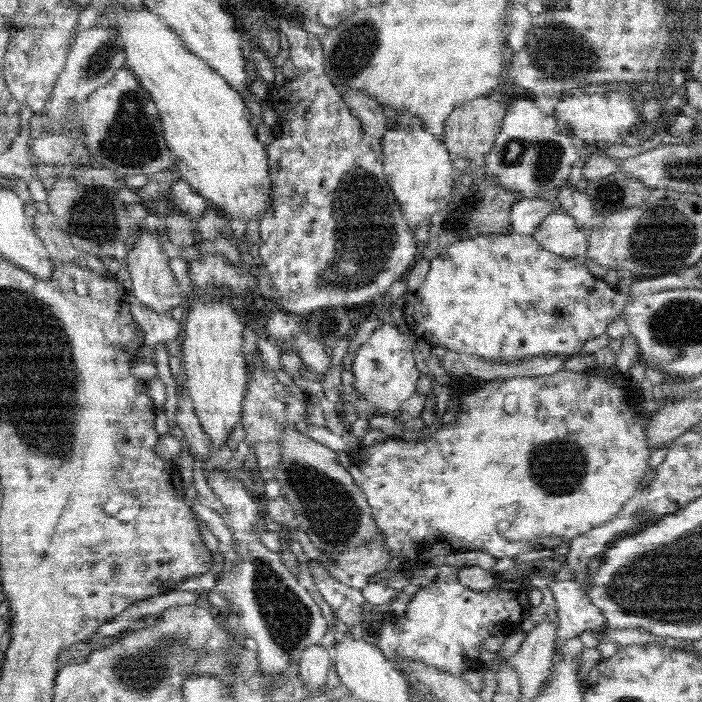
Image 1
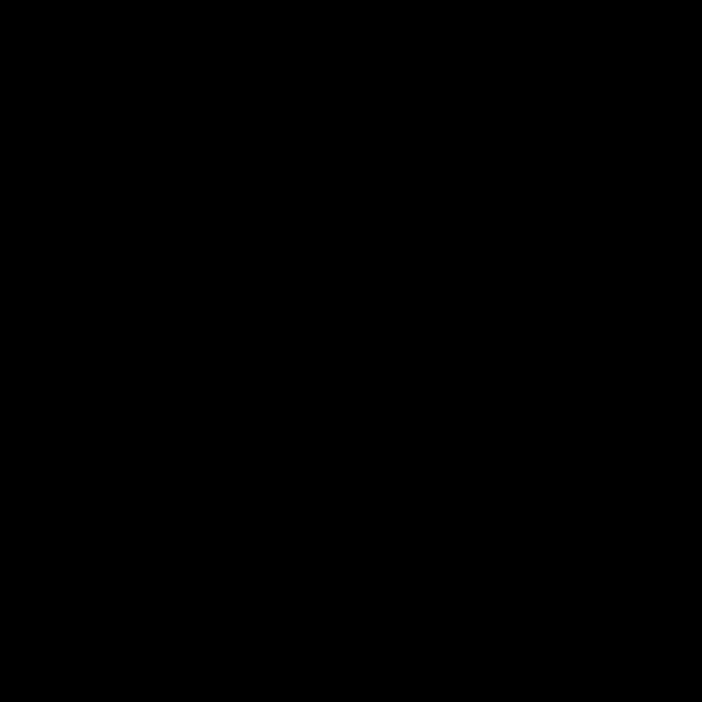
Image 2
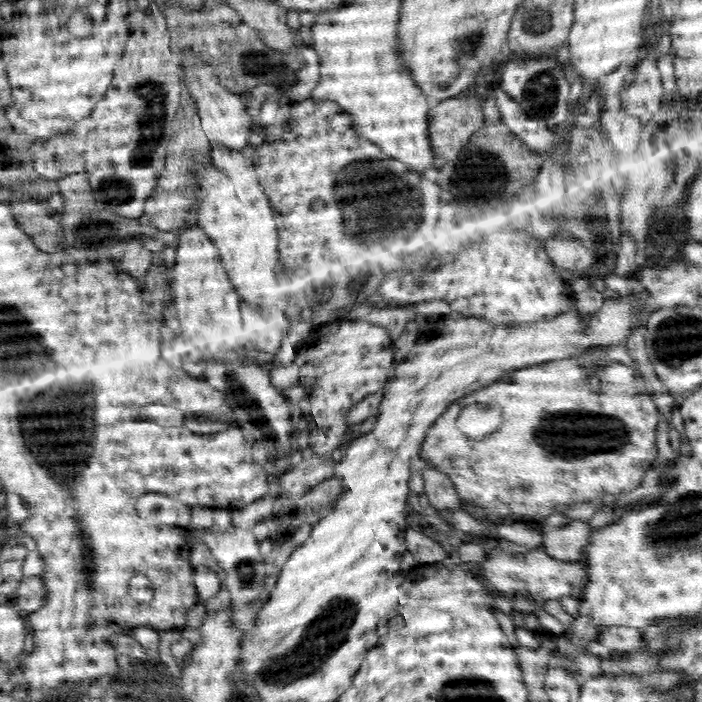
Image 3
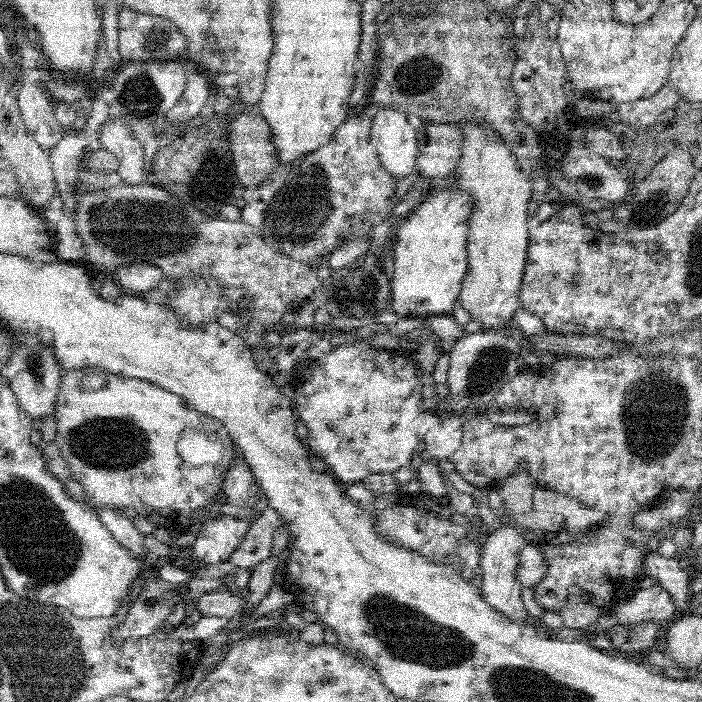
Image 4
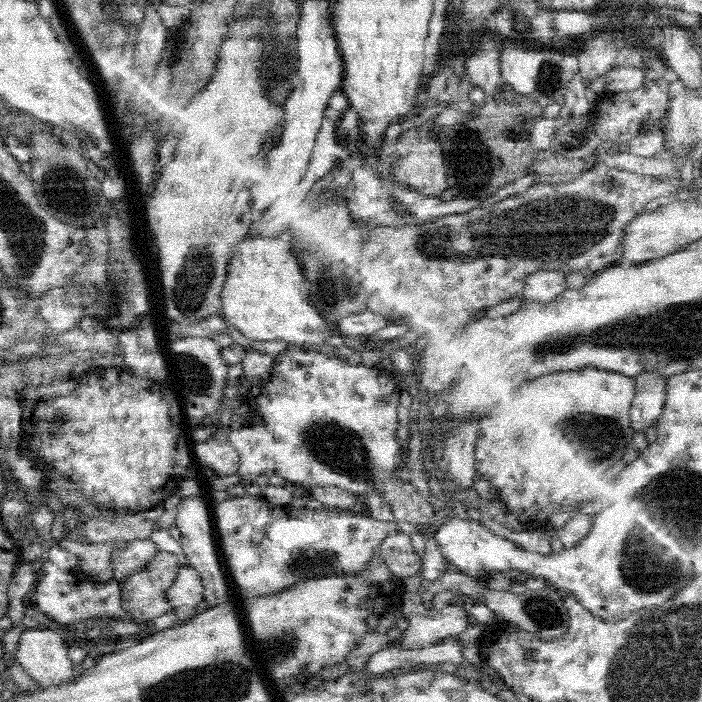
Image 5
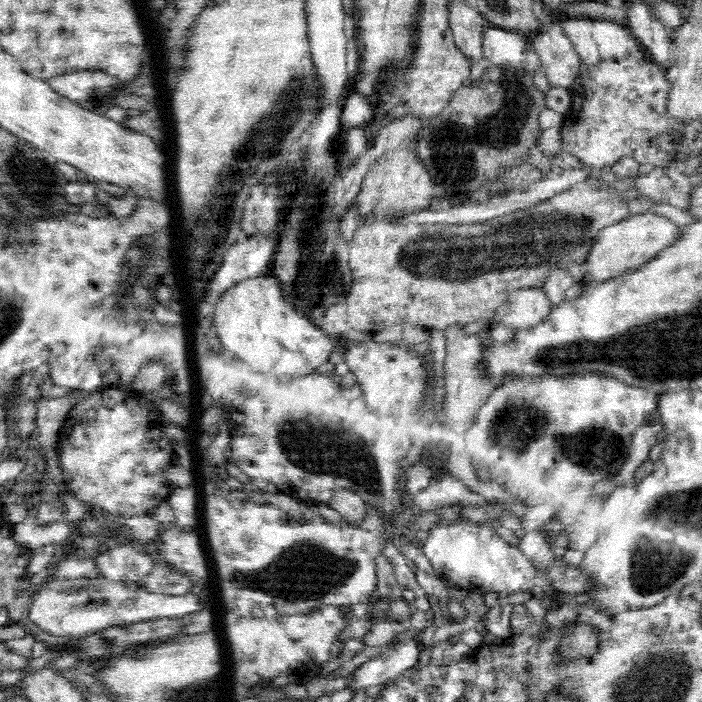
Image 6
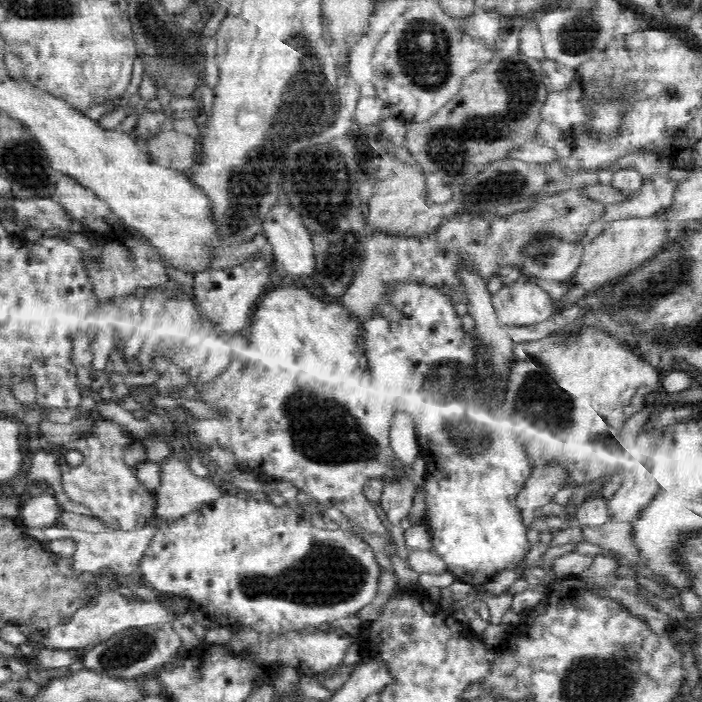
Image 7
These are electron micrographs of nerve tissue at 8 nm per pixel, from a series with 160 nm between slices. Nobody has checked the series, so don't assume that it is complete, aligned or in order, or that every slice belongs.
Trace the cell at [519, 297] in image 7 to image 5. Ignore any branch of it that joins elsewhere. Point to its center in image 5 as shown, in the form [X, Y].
[541, 286]

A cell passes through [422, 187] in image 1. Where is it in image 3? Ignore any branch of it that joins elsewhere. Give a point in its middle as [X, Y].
[360, 74]

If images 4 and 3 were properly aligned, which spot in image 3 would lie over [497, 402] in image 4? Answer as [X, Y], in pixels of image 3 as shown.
[216, 413]

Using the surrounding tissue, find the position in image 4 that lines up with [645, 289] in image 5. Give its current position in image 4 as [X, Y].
[46, 292]

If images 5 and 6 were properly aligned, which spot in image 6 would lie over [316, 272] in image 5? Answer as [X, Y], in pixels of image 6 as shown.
[300, 284]

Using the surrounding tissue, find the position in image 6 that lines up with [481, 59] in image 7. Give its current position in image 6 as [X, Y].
[478, 59]

